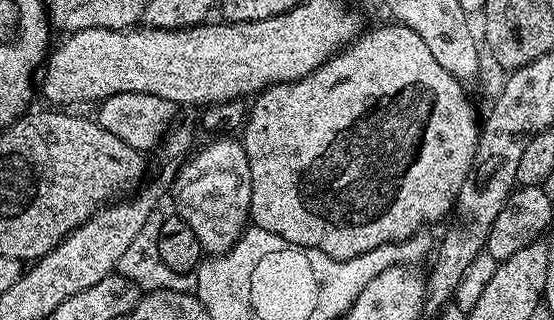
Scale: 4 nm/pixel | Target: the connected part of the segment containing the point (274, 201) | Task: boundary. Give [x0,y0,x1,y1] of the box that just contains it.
[240,23,480,260]

